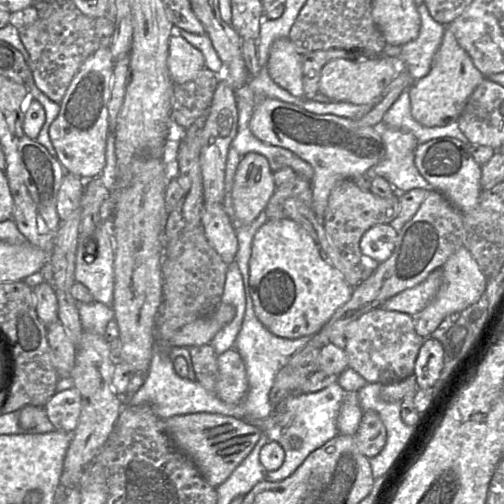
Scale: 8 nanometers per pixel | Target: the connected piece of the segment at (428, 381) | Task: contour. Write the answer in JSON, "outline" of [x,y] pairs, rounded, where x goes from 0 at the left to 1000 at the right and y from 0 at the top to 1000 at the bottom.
{"outline":[[[859,669],[841,675],[821,732],[829,772],[859,770],[881,726],[881,692],[877,679]]]}

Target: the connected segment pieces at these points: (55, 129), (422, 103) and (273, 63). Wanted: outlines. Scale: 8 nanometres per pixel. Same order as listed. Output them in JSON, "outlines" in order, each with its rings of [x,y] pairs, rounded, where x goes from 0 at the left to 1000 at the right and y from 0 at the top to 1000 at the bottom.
{"outlines":[[[[216,89],[200,91],[161,129],[119,204],[119,224],[97,254],[111,312],[131,341],[165,357],[196,351],[210,323],[210,284],[218,264],[214,204],[220,192],[226,115]]],[[[885,54],[877,85],[863,105],[853,143],[810,177],[817,232],[845,252],[875,252],[907,242],[911,230],[960,149],[942,133],[929,105]]],[[[556,75],[542,83],[528,135],[538,157],[585,192],[603,192],[601,111],[573,77]]]]}

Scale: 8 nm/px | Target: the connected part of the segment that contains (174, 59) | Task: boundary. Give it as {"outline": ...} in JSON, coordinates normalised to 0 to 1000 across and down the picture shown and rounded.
{"outline":[[[359,71],[337,73],[333,137],[349,169],[383,159],[407,135],[405,111]]]}

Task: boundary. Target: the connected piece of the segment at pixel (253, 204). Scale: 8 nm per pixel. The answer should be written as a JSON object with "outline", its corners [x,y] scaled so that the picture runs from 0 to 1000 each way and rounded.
{"outline":[[[486,306],[460,371],[464,433],[476,448],[504,438],[530,409],[548,367],[532,317],[518,306]]]}

